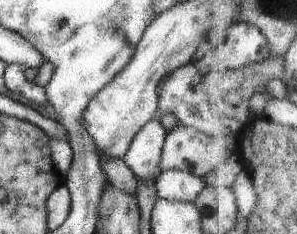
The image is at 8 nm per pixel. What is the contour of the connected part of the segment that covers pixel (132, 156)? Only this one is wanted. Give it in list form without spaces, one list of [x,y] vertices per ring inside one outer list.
[[[158,118],[150,119],[136,133],[124,160],[138,180],[144,178],[156,182],[162,174],[160,161],[166,136],[167,132]]]

